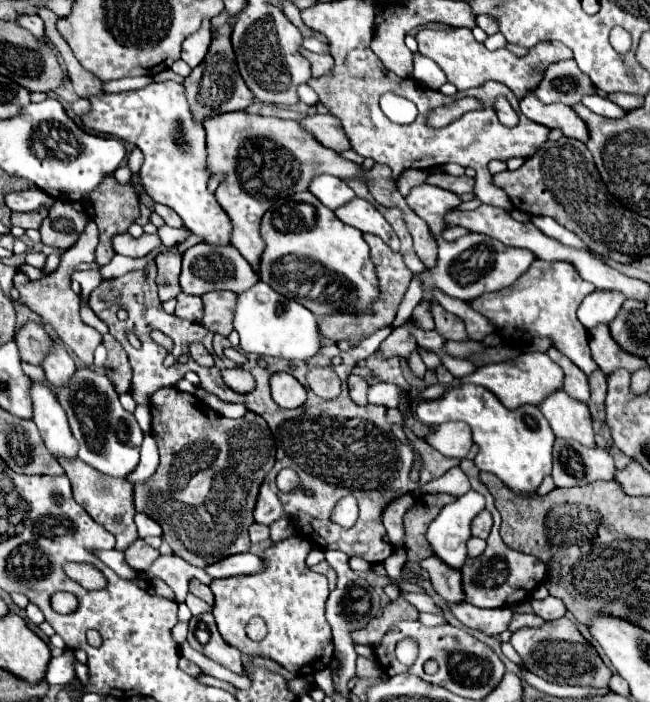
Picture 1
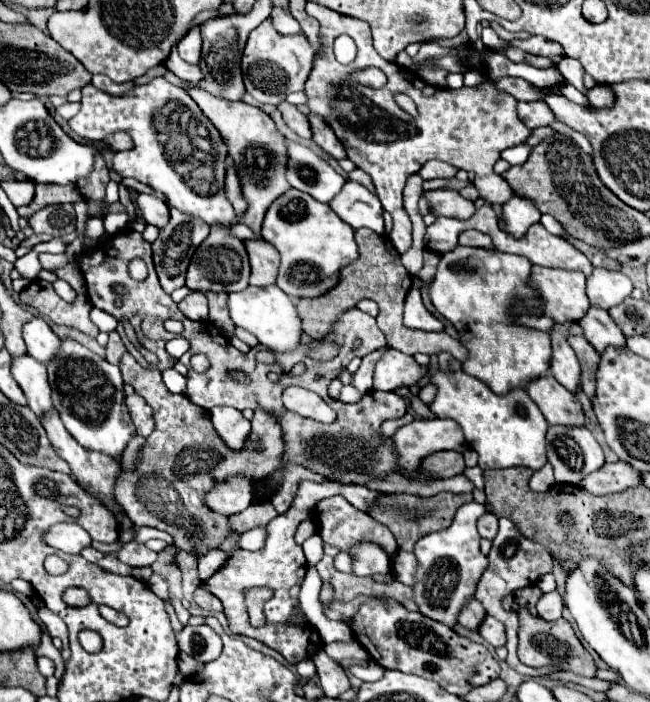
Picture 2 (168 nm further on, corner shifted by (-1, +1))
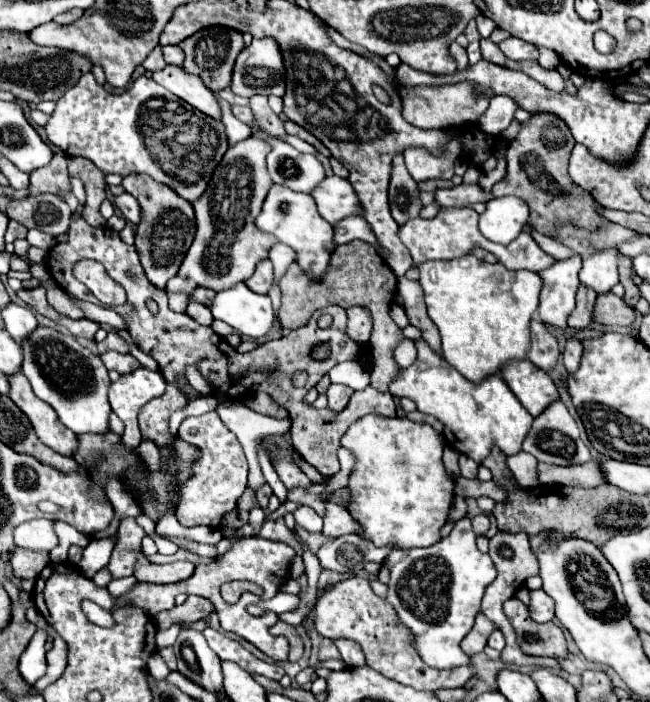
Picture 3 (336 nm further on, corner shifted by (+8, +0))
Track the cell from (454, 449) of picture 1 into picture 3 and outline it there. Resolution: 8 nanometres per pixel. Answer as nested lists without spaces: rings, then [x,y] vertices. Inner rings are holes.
[[[368,414],[350,426],[342,438],[342,446],[350,448],[356,456],[356,466],[348,480],[348,488],[352,492],[352,504],[348,510],[362,524],[360,536],[372,540],[376,546],[394,544],[396,548],[412,548],[436,544],[454,496],[454,478],[446,474],[442,464],[442,436],[430,424],[418,424],[406,416],[386,418],[380,414]]]

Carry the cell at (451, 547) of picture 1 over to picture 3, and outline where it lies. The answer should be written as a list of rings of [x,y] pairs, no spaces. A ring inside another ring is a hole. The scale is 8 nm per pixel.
[[[464,516],[460,518],[452,532],[436,542],[436,546],[428,548],[396,548],[388,554],[384,564],[390,568],[390,584],[388,584],[388,602],[394,606],[400,622],[408,626],[414,636],[416,636],[416,648],[422,660],[428,666],[436,666],[438,670],[442,668],[454,668],[468,664],[470,658],[462,652],[460,640],[470,632],[474,624],[474,616],[480,612],[480,600],[484,594],[484,588],[496,578],[496,568],[490,560],[488,554],[482,554],[476,548],[476,534],[472,532],[470,518]]]

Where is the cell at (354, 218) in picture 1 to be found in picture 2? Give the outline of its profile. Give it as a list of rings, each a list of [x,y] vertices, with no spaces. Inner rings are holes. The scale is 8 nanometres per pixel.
[[[347,181],[331,201],[329,207],[337,213],[341,221],[351,225],[353,229],[367,227],[379,235],[385,233],[383,229],[383,207],[371,191],[367,191],[357,181]]]

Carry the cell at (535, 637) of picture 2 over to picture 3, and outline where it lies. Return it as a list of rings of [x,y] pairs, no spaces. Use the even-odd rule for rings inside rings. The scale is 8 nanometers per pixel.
[[[510,598],[508,602],[504,602],[504,614],[508,616],[508,620],[512,622],[514,626],[514,632],[516,632],[516,638],[520,642],[520,650],[528,656],[550,656],[550,658],[566,658],[568,656],[568,648],[566,648],[566,638],[562,634],[562,630],[554,624],[554,622],[548,622],[548,624],[536,624],[530,616],[528,616],[528,610],[526,606],[518,600],[518,598]]]

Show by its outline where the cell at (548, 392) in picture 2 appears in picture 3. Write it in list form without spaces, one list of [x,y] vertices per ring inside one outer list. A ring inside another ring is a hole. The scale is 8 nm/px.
[[[528,360],[508,362],[502,368],[502,378],[532,416],[540,416],[550,402],[560,400],[552,378],[544,370],[532,366]]]

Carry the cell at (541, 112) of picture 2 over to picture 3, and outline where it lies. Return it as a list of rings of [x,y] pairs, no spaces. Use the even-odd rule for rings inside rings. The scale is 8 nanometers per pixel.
[[[496,96],[490,100],[488,110],[478,118],[478,126],[480,130],[488,132],[488,134],[502,134],[510,122],[514,120],[514,114],[520,106],[516,106],[516,102],[512,102],[512,98],[504,98],[504,96]]]

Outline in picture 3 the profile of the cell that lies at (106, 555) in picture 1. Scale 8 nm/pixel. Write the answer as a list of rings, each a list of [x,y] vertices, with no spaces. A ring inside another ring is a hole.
[[[46,518],[24,522],[16,528],[14,542],[20,548],[52,552],[58,546],[58,536],[54,532],[54,522],[46,520]]]

